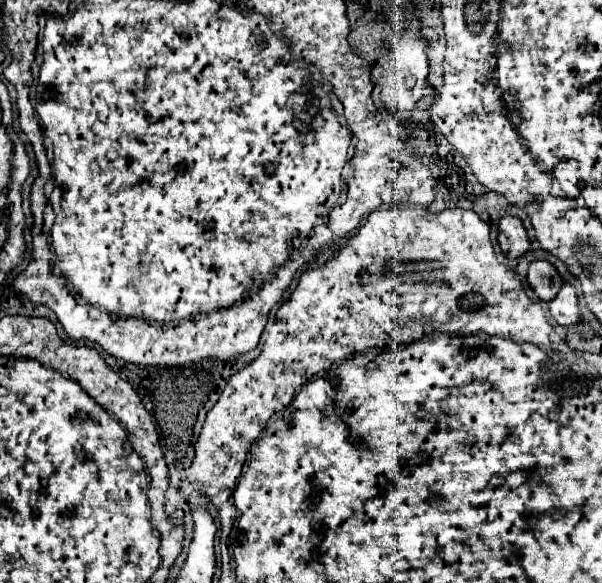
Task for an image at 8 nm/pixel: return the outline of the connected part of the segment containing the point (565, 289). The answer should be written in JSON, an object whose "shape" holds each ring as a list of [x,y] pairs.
{"shape":[[[563,281],[557,295],[549,301],[549,311],[551,311],[551,317],[559,325],[565,325],[565,327],[577,325],[579,321],[583,321],[583,317],[579,313],[579,307],[577,307],[575,287],[569,281]]]}

